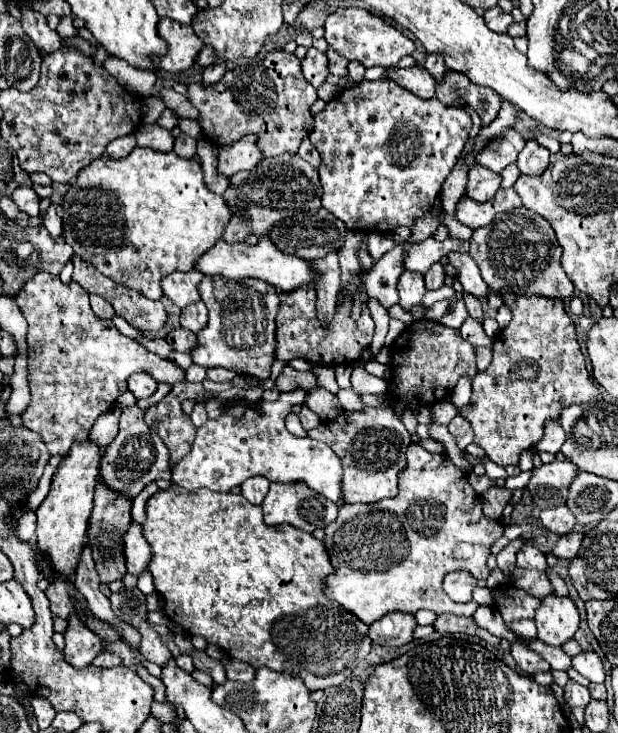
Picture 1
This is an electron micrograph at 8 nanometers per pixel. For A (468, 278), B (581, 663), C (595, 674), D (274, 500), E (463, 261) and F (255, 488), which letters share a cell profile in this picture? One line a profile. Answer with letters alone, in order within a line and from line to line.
A E
B C
D
F

